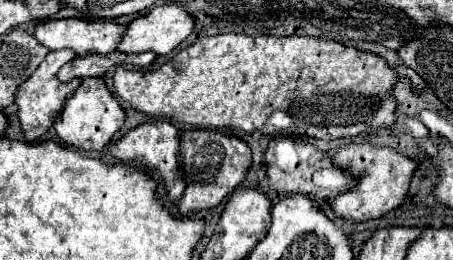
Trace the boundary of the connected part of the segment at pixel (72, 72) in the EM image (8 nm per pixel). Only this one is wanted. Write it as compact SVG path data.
M113 51L109 55L87 55L87 57L75 57L73 61L65 63L59 71L59 81L67 83L71 79L85 79L85 77L103 77L105 71L109 71L113 65L121 65L125 53Z

